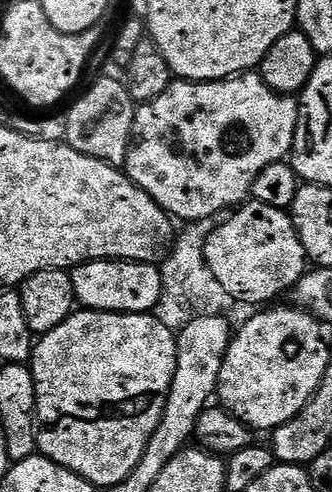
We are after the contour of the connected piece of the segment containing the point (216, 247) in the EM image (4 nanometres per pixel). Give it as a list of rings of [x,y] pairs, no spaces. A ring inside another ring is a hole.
[[[249,201],[238,206],[229,217],[226,223],[218,222],[211,237],[205,240],[205,260],[211,273],[215,273],[215,281],[219,281],[219,285],[223,285],[241,305],[269,305],[284,291],[285,294],[292,292],[307,270],[307,256],[297,236],[292,214]]]

